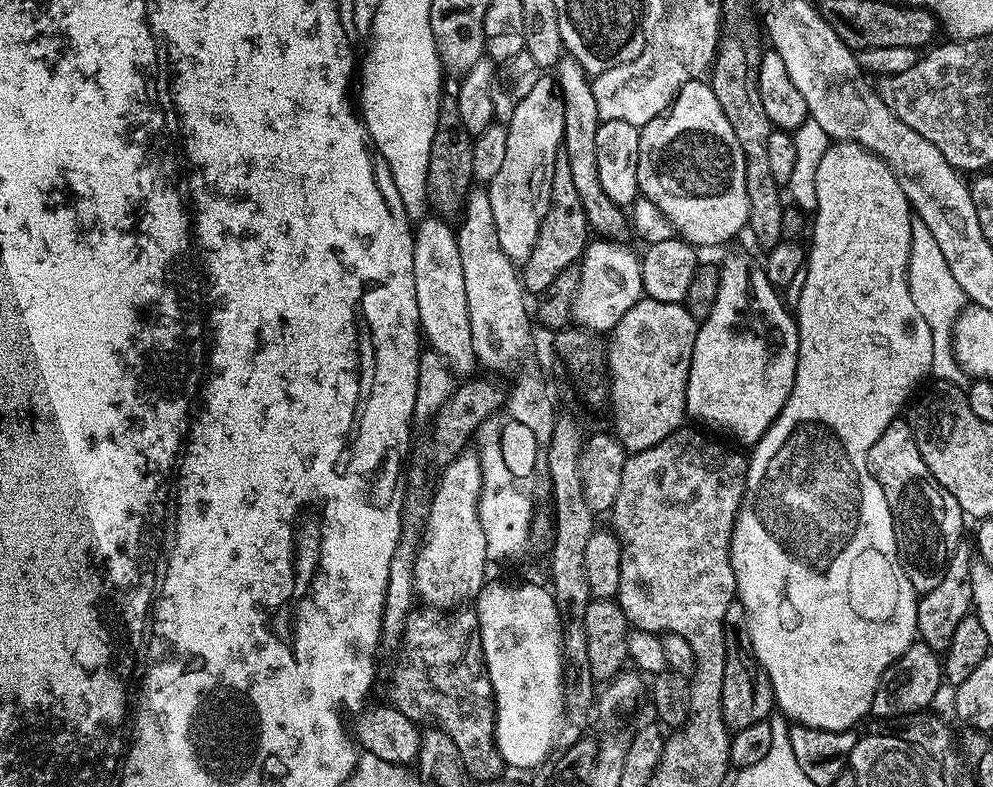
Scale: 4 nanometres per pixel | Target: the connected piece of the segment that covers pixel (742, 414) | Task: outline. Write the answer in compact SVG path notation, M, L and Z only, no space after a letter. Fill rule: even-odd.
M736 252L726 257L719 269L714 310L710 310L710 318L697 327L694 338L694 354L686 386L687 415L701 420L705 429L713 428L716 432L733 436L737 445L754 446L762 434L766 434L774 418L778 418L782 406L786 406L786 398L790 398L798 366L798 330L793 313L784 309L783 302L776 297L779 296L777 289L772 287L759 263L755 264L744 252Z

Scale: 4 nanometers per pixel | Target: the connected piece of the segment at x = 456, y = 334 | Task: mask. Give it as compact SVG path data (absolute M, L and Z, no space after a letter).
M437 216L423 217L413 231L413 240L415 298L421 333L427 343L429 340L429 347L447 362L455 377L469 377L474 370L477 371L478 361L474 354L466 284L455 229Z

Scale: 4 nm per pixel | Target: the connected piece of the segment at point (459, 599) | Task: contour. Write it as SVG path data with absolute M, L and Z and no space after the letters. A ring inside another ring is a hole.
M465 450L460 455L455 456L450 463L443 465L442 471L444 472L440 476L440 485L436 488L436 493L431 493L428 501L428 521L424 527L424 538L420 545L420 553L416 556L416 565L414 566L414 578L416 579L416 595L422 601L425 600L427 607L432 610L436 608L456 608L459 604L475 601L476 597L479 596L480 591L485 586L486 577L484 577L484 567L490 564L488 558L488 535L486 530L482 530L482 522L480 521L480 491L482 490L482 468L480 466L479 455L475 451Z

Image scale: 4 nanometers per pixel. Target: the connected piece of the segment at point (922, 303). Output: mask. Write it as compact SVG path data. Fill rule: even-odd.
M913 219L912 241L910 242L910 258L908 259L908 285L910 298L914 298L914 306L926 318L926 326L930 326L930 338L934 338L934 362L931 375L945 384L963 385L966 374L960 368L956 356L952 353L952 327L956 324L960 311L966 306L966 297L962 286L950 274L950 266L946 266L946 257L938 250L938 242L934 242L934 234L926 230L926 222Z

